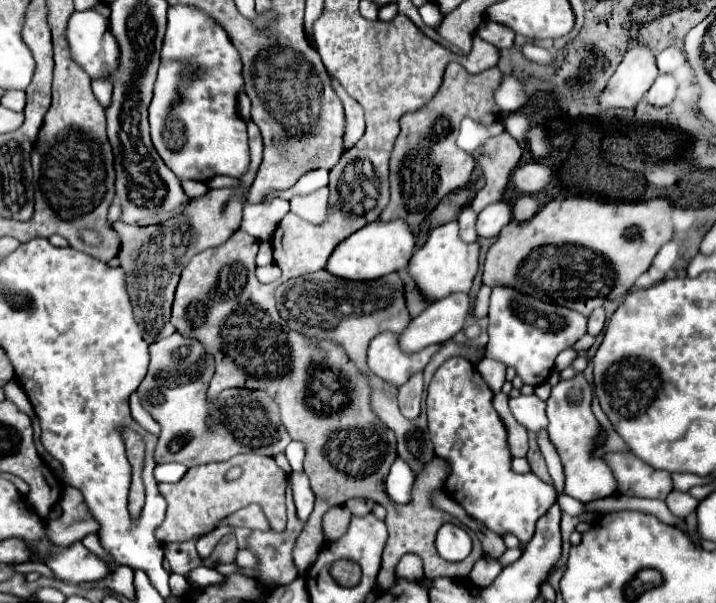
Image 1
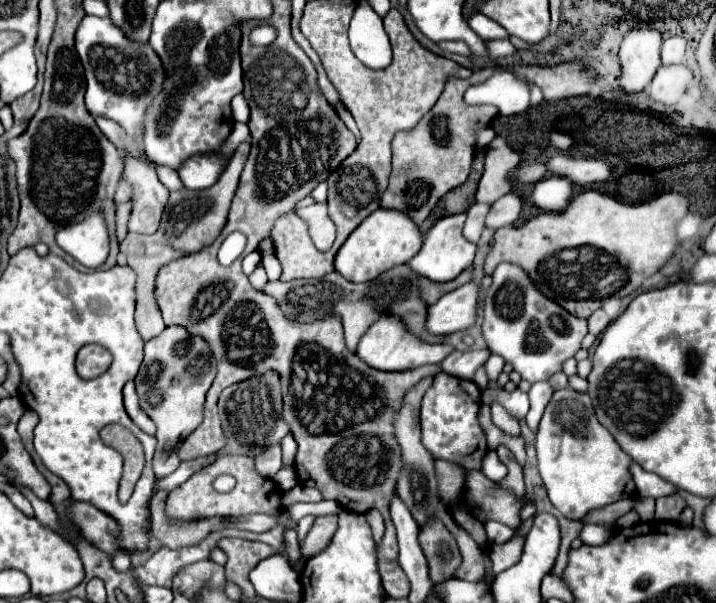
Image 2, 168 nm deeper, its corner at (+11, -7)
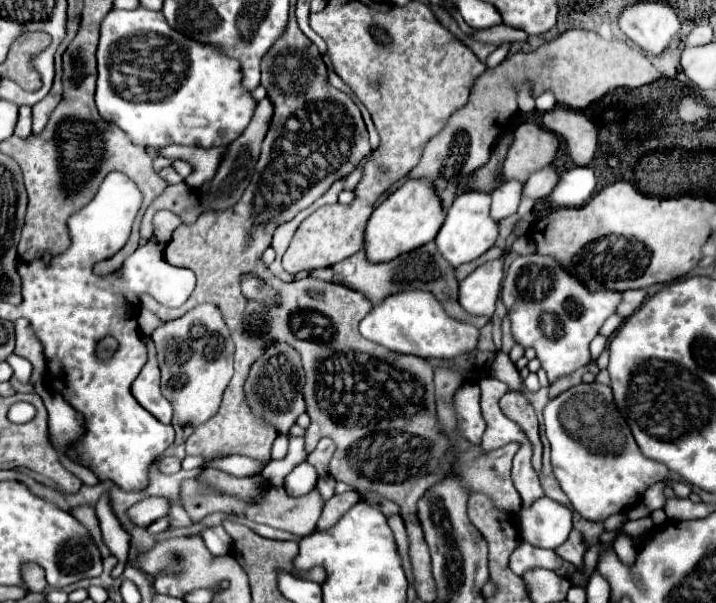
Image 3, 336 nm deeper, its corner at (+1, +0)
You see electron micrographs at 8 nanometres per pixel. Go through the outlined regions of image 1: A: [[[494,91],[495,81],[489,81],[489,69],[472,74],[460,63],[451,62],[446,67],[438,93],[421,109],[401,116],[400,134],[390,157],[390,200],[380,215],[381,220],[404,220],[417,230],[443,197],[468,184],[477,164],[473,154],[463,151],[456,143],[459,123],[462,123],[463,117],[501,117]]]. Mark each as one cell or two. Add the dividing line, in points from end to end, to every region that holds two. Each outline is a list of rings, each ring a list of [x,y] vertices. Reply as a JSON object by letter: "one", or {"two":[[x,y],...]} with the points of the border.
{"A":"one"}

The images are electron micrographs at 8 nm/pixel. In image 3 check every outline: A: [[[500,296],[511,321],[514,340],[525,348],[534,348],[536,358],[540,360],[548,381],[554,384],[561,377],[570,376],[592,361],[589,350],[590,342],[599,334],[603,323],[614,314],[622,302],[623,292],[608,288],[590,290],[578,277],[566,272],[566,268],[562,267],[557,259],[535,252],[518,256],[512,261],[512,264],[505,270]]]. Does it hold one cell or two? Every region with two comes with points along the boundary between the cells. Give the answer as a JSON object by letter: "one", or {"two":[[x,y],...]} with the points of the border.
{"A":"one"}

